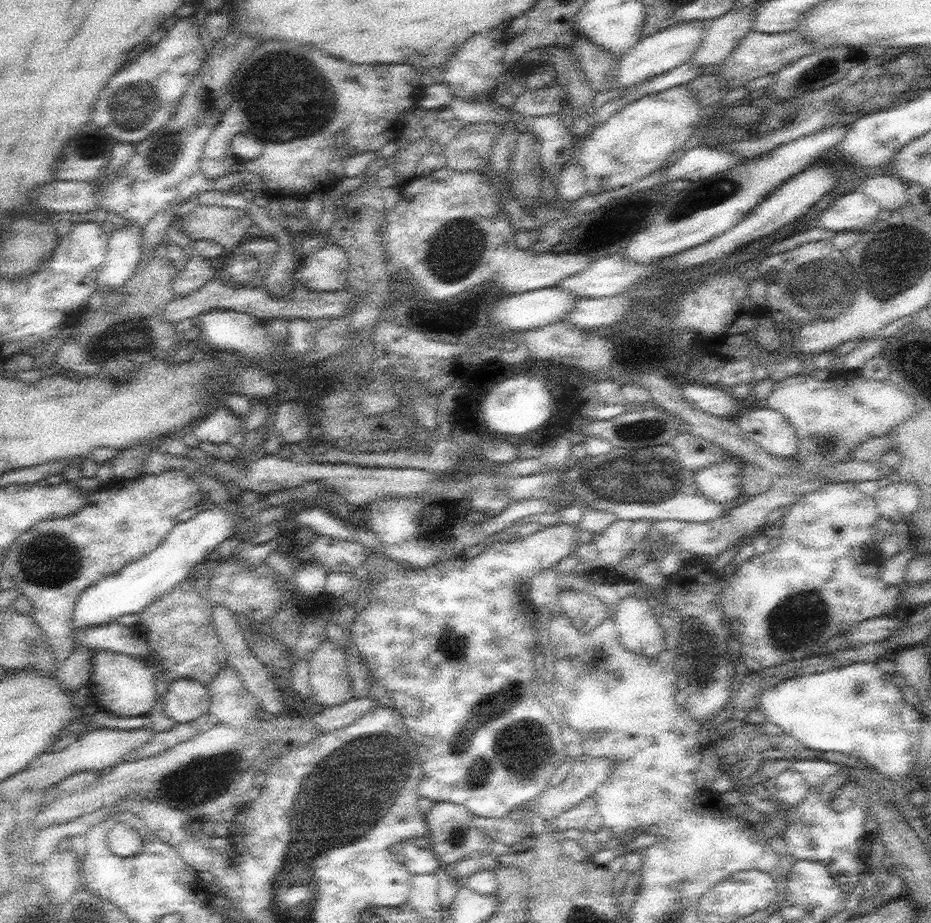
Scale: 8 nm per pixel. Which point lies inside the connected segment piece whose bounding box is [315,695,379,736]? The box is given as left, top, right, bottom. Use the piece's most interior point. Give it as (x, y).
(332, 719)

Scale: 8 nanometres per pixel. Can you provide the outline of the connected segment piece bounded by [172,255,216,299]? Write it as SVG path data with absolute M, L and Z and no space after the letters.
M198 255L188 260L187 267L181 270L174 280L174 295L176 299L186 297L202 289L214 278L216 268L212 266L212 260L205 259Z

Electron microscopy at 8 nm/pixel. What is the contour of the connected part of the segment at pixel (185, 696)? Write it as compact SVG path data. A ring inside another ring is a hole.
M175 677L164 691L165 713L176 725L200 719L211 708L209 689L198 680Z

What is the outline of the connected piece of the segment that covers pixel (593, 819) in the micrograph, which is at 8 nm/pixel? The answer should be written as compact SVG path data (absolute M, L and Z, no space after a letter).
M589 796L574 808L560 813L552 820L552 826L556 827L558 833L566 832L568 829L576 829L583 833L598 833L604 827L596 797Z

